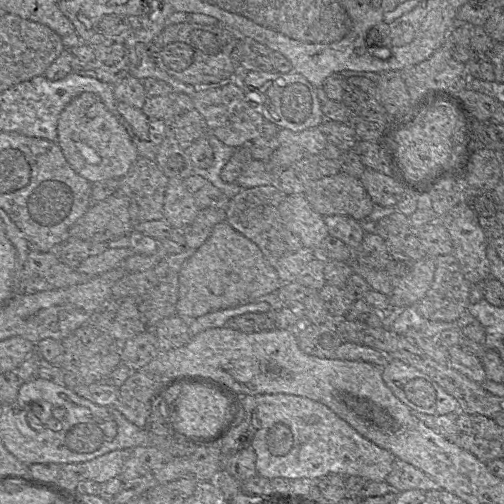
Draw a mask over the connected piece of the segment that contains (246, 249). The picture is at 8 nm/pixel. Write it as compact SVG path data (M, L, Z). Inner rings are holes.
M226 221L216 224L205 243L184 261L178 277L176 315L192 320L275 293L282 282L260 249Z

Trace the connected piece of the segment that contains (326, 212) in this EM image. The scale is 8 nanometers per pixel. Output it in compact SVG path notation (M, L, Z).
M342 171L303 182L302 195L312 209L323 217L341 215L360 221L369 216L374 205L360 179Z

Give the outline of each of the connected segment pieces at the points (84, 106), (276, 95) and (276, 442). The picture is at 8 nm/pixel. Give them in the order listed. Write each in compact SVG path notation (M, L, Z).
M91 92L74 97L62 110L57 125L57 144L71 166L90 183L124 176L137 160L132 137L119 120L107 110L100 98Z
M250 71L246 74L243 87L248 93L248 103L264 120L276 125L279 129L299 132L310 128L318 128L324 121L322 103L318 99L316 88L301 74Z
M290 394L256 396L257 430L251 446L256 453L257 474L268 479L318 479L329 474L360 476L383 482L392 469L394 455L379 447L327 405Z

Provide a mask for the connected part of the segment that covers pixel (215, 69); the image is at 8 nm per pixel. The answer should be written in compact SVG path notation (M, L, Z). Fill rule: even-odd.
M179 23L165 27L152 41L149 55L155 64L168 75L191 85L211 84L229 78L235 70L244 65L244 42L241 36L220 25Z

